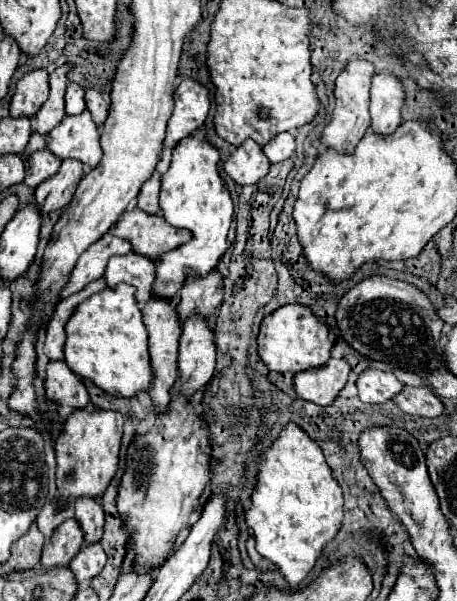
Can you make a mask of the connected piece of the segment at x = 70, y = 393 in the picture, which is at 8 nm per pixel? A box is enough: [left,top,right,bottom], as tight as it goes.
[45,361,89,409]

